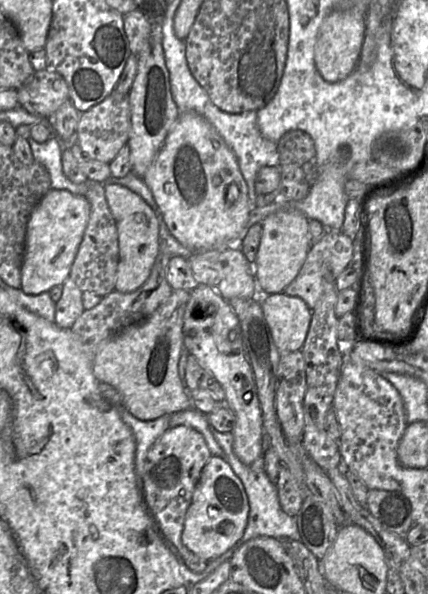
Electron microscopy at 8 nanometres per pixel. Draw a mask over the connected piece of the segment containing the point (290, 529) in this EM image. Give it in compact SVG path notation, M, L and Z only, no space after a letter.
M212 429L212 434L225 454L224 460L231 466L234 473L243 483L244 489L248 496L249 514L248 521L242 537L230 547L221 556L211 559L207 562L205 568L205 578L210 575L220 564L230 560L234 552L246 541L258 537L266 536L276 539L291 539L301 541L301 536L298 532L298 526L295 516L286 514L279 503L278 490L276 485L271 482L264 471L264 459L258 458L253 464L245 465L242 463L233 451L233 434L232 432L222 433Z

